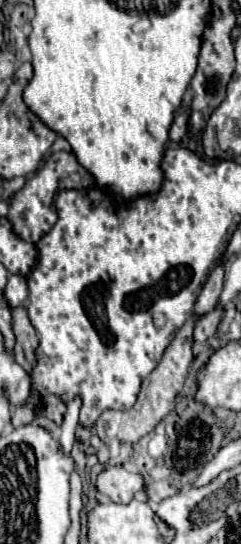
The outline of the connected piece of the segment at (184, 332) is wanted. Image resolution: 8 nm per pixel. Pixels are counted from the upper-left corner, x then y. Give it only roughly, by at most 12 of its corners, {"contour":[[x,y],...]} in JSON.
{"contour":[[192,314],[130,410],[106,410],[102,442],[138,442],[174,408],[194,360]]}

